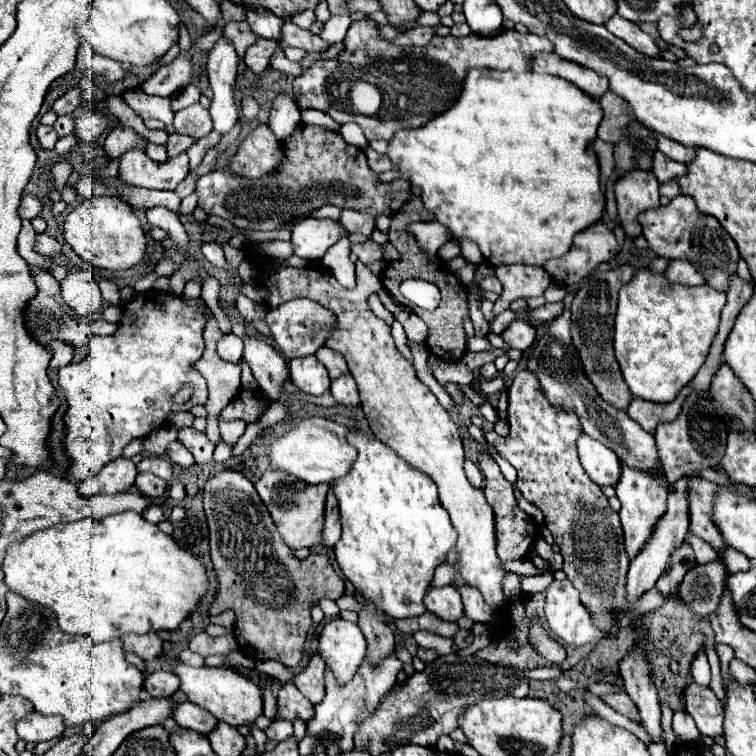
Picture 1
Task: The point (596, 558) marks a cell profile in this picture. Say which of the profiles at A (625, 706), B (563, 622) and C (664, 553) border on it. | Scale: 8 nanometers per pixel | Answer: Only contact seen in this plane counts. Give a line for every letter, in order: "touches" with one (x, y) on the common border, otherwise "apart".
A: apart
B: touches (585, 606)
C: touches (625, 579)

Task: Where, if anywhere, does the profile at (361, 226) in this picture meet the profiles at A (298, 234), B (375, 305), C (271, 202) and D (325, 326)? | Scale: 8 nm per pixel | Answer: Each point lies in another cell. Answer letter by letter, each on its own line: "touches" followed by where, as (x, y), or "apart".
A: touches (342, 226)
B: apart
C: touches (359, 212)
D: apart

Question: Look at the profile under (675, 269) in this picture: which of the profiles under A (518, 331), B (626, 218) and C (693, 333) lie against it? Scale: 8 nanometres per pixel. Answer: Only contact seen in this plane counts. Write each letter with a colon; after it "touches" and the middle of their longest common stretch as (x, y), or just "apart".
A: apart
B: apart
C: touches (680, 283)

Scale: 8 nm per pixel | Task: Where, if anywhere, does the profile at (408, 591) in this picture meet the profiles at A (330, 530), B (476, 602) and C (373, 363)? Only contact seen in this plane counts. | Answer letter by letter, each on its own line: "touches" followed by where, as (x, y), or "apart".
A: touches (339, 516)
B: apart
C: touches (428, 476)

